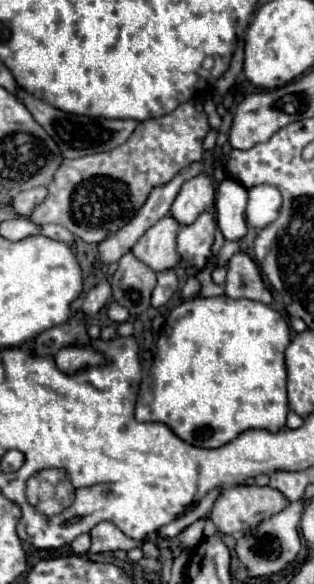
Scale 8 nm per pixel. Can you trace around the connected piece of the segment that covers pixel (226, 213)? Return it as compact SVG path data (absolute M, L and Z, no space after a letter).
M225 178L217 188L217 224L225 240L241 240L247 234L245 224L245 204L247 188L235 184L235 180Z

